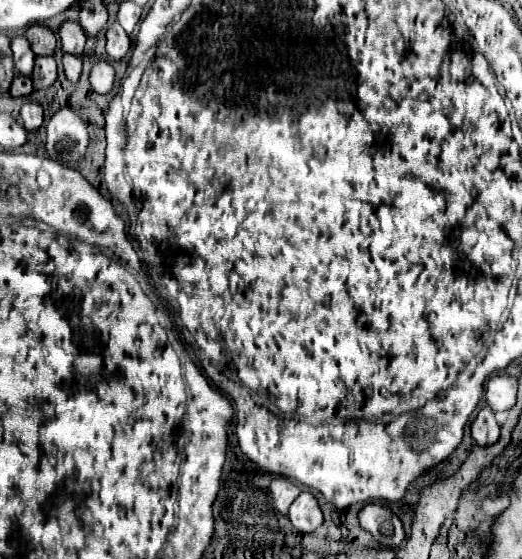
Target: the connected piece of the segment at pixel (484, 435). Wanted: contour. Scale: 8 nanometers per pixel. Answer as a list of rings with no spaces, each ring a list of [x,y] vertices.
[[[483,407],[471,423],[471,435],[477,445],[493,445],[499,439],[499,423],[489,407]]]

